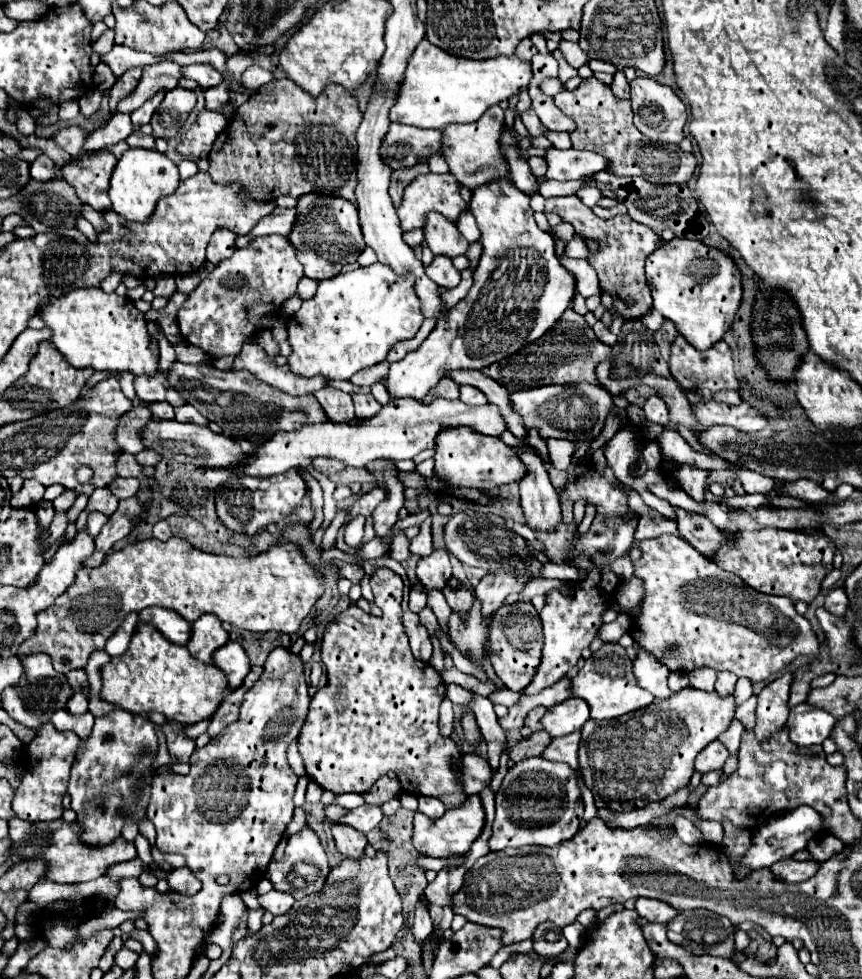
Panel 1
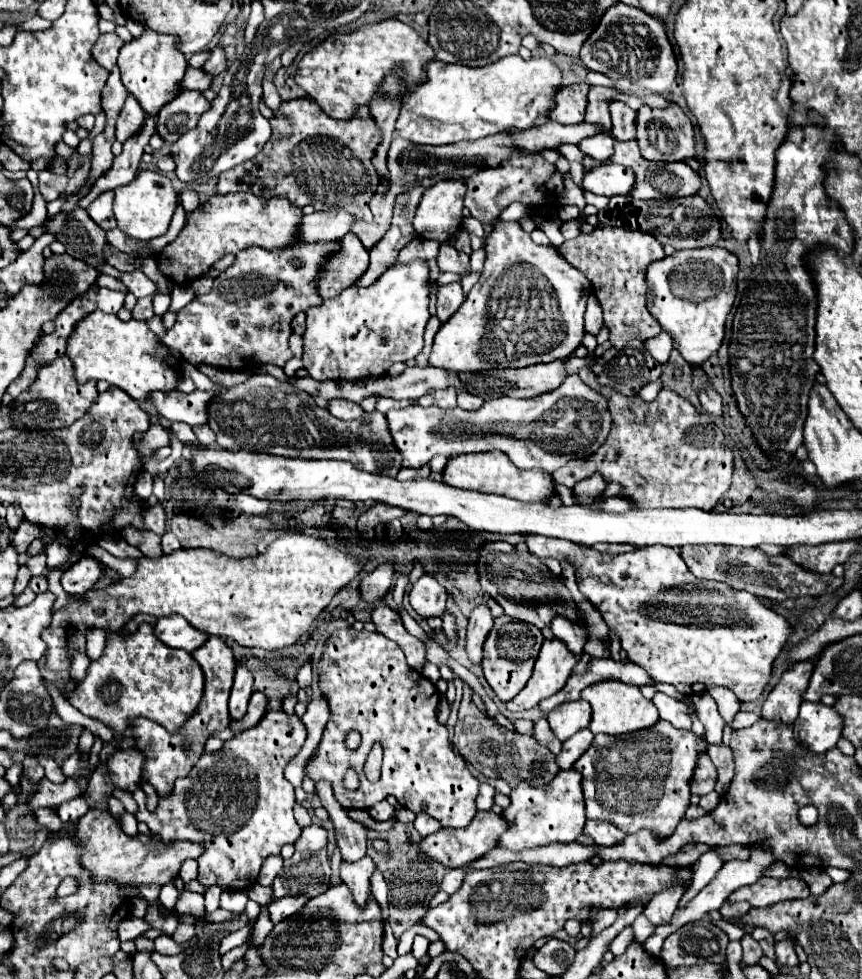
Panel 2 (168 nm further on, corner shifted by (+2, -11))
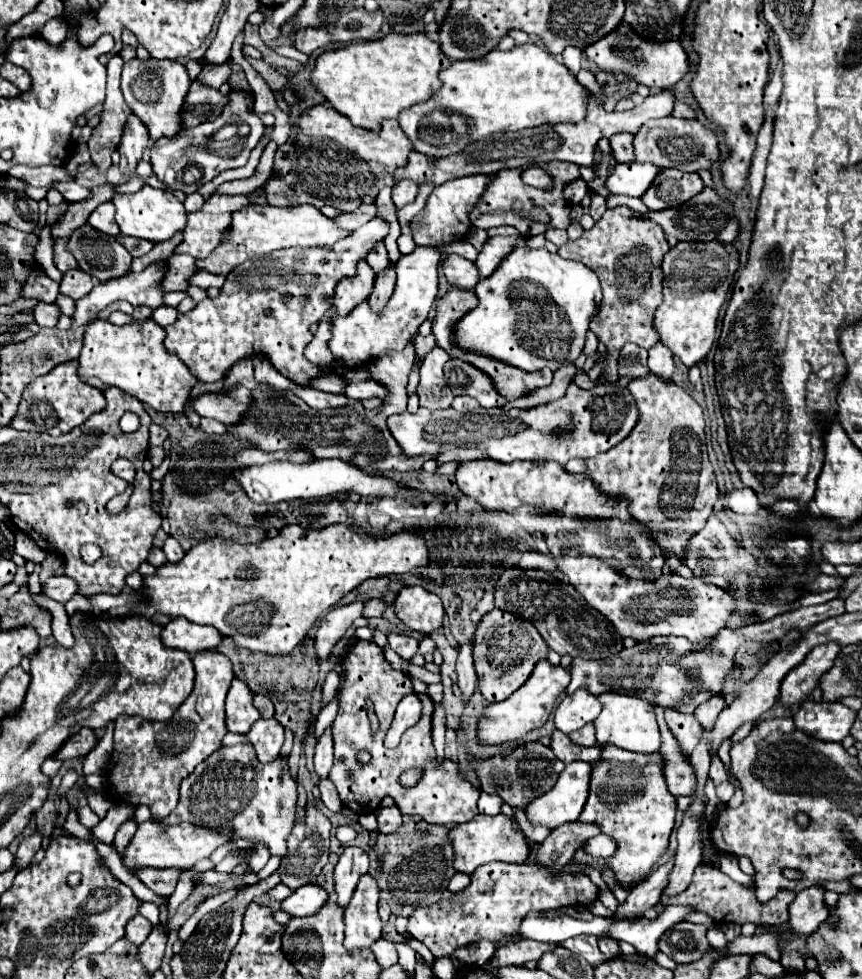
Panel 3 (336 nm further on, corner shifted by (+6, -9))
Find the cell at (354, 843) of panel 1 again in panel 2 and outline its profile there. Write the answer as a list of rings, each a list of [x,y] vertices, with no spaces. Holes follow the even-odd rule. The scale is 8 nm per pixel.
[[[366,855],[356,863],[342,863],[340,877],[350,887],[352,897],[358,907],[366,907],[366,901],[370,897],[370,877],[374,873],[374,863]]]

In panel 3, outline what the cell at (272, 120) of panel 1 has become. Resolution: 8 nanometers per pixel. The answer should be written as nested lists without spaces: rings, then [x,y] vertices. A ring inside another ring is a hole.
[[[314,105],[302,111],[298,121],[290,129],[288,141],[276,149],[274,175],[264,183],[264,193],[268,203],[278,207],[308,203],[318,209],[330,205],[338,211],[354,211],[362,203],[372,203],[380,189],[394,187],[392,173],[396,167],[406,163],[406,155],[410,151],[412,151],[412,143],[394,119],[382,121],[378,131],[366,131],[354,127],[344,115],[334,111],[330,105]]]

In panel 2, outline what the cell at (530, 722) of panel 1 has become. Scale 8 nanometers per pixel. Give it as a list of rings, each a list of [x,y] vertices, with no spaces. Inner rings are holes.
[[[540,719],[540,721],[534,723],[534,737],[536,737],[544,747],[548,747],[554,755],[558,755],[558,753],[562,751],[562,743],[554,737],[554,733],[552,733],[552,729],[550,729],[550,725],[548,725],[546,719]]]

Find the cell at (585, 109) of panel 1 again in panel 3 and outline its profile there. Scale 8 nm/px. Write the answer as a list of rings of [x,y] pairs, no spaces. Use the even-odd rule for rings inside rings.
[[[662,169],[648,191],[642,195],[642,203],[652,209],[668,209],[678,207],[690,197],[698,195],[704,189],[698,173],[682,173],[678,169]]]

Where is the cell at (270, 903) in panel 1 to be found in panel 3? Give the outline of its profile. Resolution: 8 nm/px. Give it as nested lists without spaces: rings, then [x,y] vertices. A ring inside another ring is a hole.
[[[302,885],[298,887],[290,897],[282,901],[282,911],[292,917],[302,915],[314,915],[314,911],[320,911],[320,907],[326,903],[328,893],[318,885]]]

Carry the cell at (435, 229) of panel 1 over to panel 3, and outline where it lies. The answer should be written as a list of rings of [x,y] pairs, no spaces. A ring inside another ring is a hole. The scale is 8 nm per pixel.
[[[448,255],[442,263],[444,275],[448,279],[450,285],[454,287],[462,287],[462,289],[474,289],[474,285],[478,283],[478,269],[472,261],[460,257],[460,255]]]

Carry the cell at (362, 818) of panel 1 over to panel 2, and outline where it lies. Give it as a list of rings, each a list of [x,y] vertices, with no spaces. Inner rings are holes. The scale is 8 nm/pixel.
[[[320,781],[314,787],[316,787],[316,795],[322,801],[322,807],[330,813],[330,819],[334,821],[336,841],[338,841],[338,847],[342,851],[342,859],[350,861],[350,863],[362,859],[366,855],[368,829],[364,829],[360,823],[356,823],[348,817],[346,809],[342,805],[338,805],[328,781]]]

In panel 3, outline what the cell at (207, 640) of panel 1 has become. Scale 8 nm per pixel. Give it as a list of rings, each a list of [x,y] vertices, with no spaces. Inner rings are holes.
[[[200,651],[192,657],[196,669],[196,685],[182,707],[166,723],[150,723],[146,719],[122,715],[114,721],[114,751],[106,767],[106,795],[120,803],[150,805],[152,819],[164,819],[178,803],[180,779],[186,777],[198,763],[222,747],[222,737],[228,733],[224,721],[224,699],[234,679],[232,663],[218,651]],[[114,767],[122,771],[116,775]]]

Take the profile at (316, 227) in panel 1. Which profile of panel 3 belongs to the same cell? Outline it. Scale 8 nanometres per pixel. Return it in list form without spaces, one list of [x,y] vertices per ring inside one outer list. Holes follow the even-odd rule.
[[[360,259],[356,263],[356,275],[338,281],[336,295],[332,297],[332,305],[338,309],[340,315],[348,315],[350,307],[356,307],[362,299],[370,295],[372,285],[374,285],[374,271],[366,263],[366,259]]]

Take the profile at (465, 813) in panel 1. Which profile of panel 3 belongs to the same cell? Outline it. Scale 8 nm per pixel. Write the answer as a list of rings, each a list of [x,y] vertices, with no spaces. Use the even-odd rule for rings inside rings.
[[[476,815],[468,823],[456,825],[448,833],[448,841],[454,849],[454,869],[460,873],[472,873],[476,867],[490,861],[506,861],[506,863],[524,863],[528,857],[528,843],[522,833],[518,833],[510,817],[498,815]]]

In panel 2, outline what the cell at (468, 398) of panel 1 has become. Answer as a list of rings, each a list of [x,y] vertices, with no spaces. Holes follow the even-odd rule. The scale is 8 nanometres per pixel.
[[[458,393],[458,407],[460,409],[466,409],[466,411],[474,411],[474,409],[480,409],[482,407],[482,399],[476,397],[476,395],[470,395],[470,393]]]

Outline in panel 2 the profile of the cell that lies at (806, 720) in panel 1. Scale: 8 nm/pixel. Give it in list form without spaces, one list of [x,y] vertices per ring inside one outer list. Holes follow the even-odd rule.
[[[804,701],[794,721],[794,737],[814,753],[826,753],[842,737],[842,715],[834,707]]]

